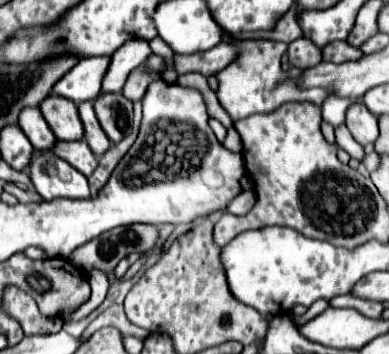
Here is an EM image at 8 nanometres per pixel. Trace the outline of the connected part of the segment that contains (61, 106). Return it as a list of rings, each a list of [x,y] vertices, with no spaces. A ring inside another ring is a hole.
[[[49,96],[47,100],[41,102],[39,108],[49,128],[53,128],[57,140],[61,142],[83,140],[85,130],[77,112],[77,104],[73,104],[71,100],[57,100],[57,96]]]

